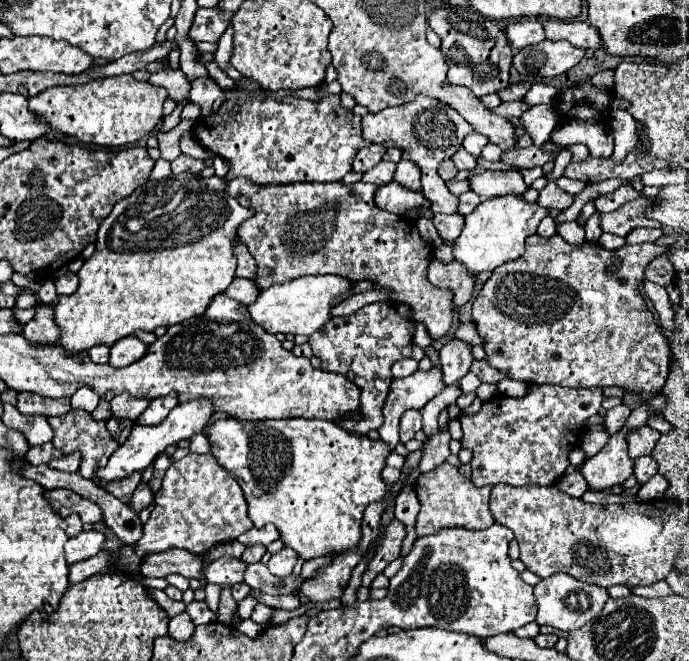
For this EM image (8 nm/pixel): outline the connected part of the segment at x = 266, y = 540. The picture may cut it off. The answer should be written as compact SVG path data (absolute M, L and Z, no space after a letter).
M268 524L264 528L250 528L238 540L242 544L246 544L246 546L250 546L250 544L264 544L264 546L268 546L270 542L274 542L278 538L280 538L280 532L276 530L276 526L274 524Z

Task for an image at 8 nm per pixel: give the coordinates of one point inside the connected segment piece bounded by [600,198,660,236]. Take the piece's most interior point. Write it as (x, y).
(621, 222)

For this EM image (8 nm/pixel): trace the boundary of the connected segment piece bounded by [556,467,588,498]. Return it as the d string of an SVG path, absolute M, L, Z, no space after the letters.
M577 467L577 470L572 474L564 474L556 486L560 491L576 498L580 498L588 490L588 485L580 472L580 467Z

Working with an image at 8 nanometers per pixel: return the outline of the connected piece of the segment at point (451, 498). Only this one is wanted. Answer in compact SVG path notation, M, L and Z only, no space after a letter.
M448 462L440 464L438 468L424 472L418 476L414 486L418 500L420 500L420 512L416 516L416 536L424 538L430 534L436 534L446 528L466 528L466 530L486 530L494 524L494 518L488 510L488 496L492 486L474 486L470 478L462 476L458 468L450 466Z

